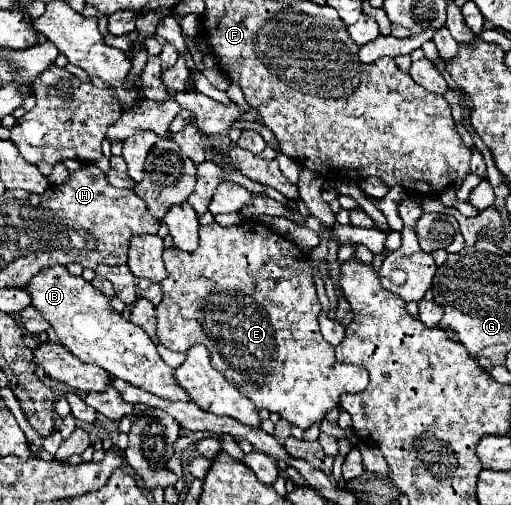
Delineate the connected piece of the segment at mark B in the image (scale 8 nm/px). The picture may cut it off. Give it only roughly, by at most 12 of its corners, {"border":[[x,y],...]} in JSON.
{"border":[[55,265],[31,305],[85,363],[189,401],[173,369],[109,297]]}

